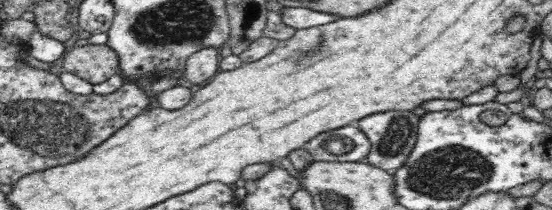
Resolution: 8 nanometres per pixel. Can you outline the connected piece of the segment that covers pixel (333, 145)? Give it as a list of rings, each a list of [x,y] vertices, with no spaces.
[[[354,124],[328,130],[313,136],[303,146],[312,156],[313,161],[333,162],[335,155],[342,155],[349,151],[357,156],[357,162],[364,161],[369,152],[367,135]]]

